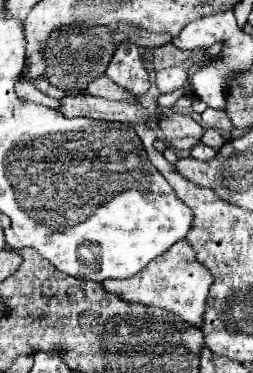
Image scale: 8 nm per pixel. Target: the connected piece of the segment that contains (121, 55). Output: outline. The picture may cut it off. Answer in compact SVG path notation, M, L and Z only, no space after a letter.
M129 41L117 47L105 75L133 95L145 95L149 89L149 75L141 63L141 49Z

